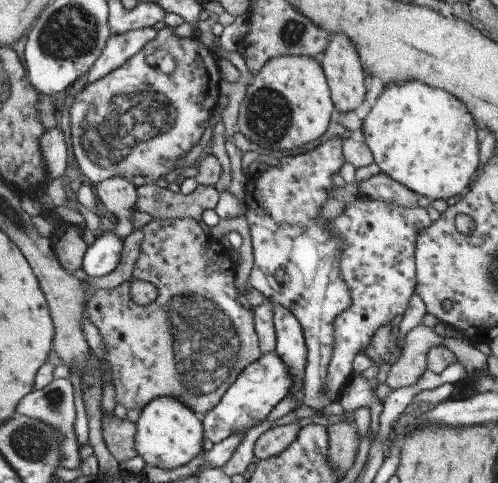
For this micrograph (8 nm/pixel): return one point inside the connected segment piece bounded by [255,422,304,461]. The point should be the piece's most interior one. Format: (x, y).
(274, 441)

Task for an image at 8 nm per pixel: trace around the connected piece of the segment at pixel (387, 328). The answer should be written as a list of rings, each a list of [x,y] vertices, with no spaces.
[[[391,322],[383,324],[382,327],[378,328],[377,333],[373,334],[365,352],[360,353],[366,354],[379,368],[384,363],[394,364],[400,359],[404,346],[396,341],[398,336],[400,336],[398,327],[393,327]]]

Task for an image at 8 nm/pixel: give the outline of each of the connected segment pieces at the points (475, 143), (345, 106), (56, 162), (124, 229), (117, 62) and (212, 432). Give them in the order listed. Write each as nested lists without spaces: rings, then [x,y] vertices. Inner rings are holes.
[[[416,80],[387,84],[372,108],[361,114],[361,119],[364,143],[370,148],[381,172],[428,200],[446,200],[463,194],[471,184],[472,176],[478,171],[482,132],[465,104],[448,91],[430,88]]]
[[[332,34],[332,36],[334,40],[330,40],[321,63],[324,65],[326,76],[329,77],[329,85],[333,89],[333,101],[337,105],[339,114],[354,110],[358,104],[362,104],[366,96],[366,88],[364,88],[364,68],[360,64],[360,56],[354,44],[344,34]]]
[[[61,128],[48,129],[41,140],[41,149],[46,161],[46,170],[54,178],[60,178],[68,170],[68,142]]]
[[[114,177],[97,184],[96,196],[101,200],[103,210],[118,221],[117,233],[126,240],[135,231],[132,220],[134,220],[134,214],[139,208],[139,188],[126,177]]]
[[[146,27],[145,29],[134,29],[125,33],[113,34],[102,58],[89,72],[85,87],[118,70],[144,49],[149,42],[152,42],[159,35],[159,32],[152,27]]]
[[[277,350],[264,354],[238,377],[225,399],[206,416],[207,436],[217,445],[237,432],[248,432],[251,426],[264,422],[286,396],[293,394],[296,380],[291,368]]]

